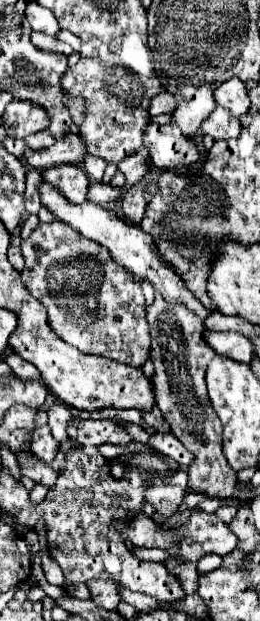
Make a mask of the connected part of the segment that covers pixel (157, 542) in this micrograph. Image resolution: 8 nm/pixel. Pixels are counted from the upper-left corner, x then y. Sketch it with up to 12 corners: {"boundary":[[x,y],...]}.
{"boundary":[[214,513],[164,529],[136,517],[138,547],[170,555],[168,573],[186,595],[198,591],[198,561],[224,557],[238,541]]}

